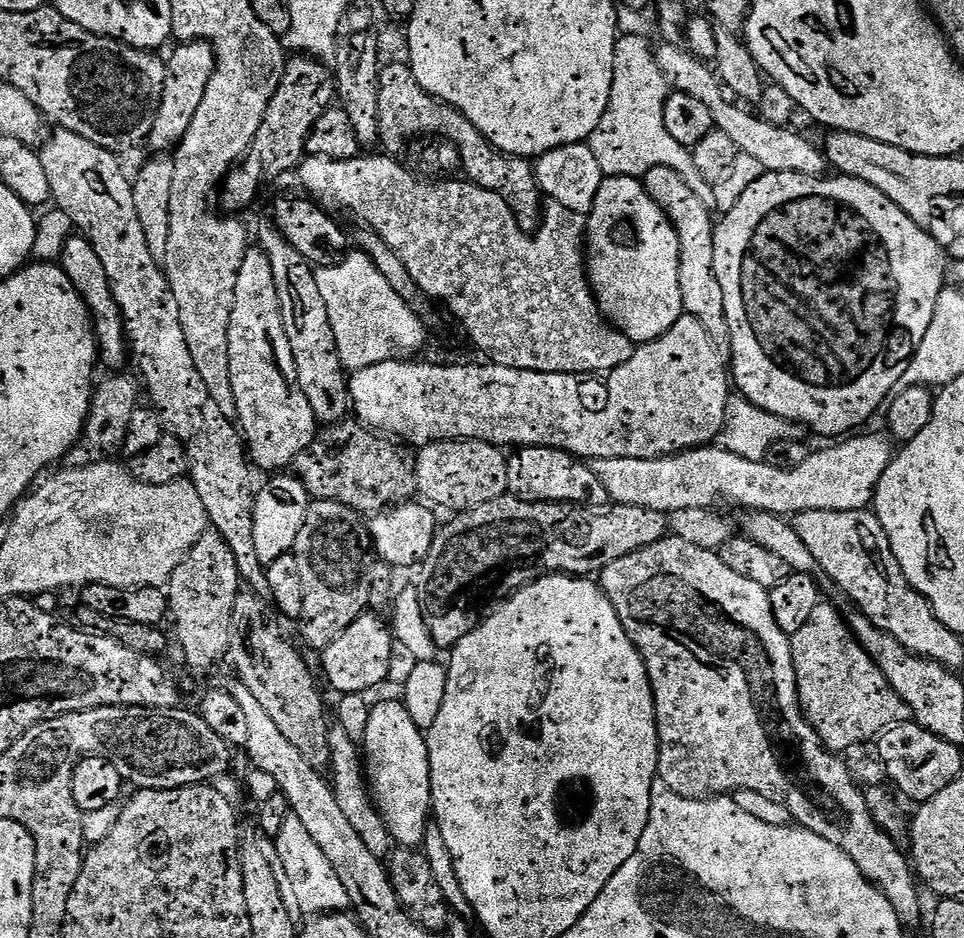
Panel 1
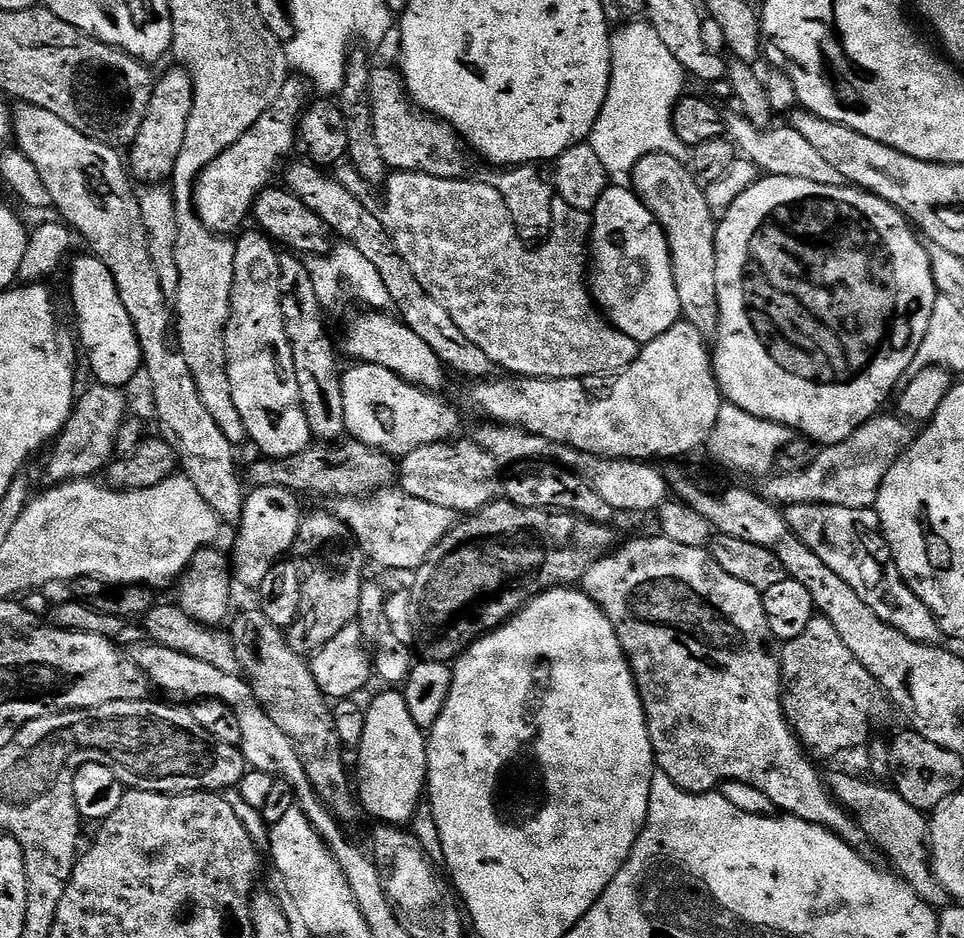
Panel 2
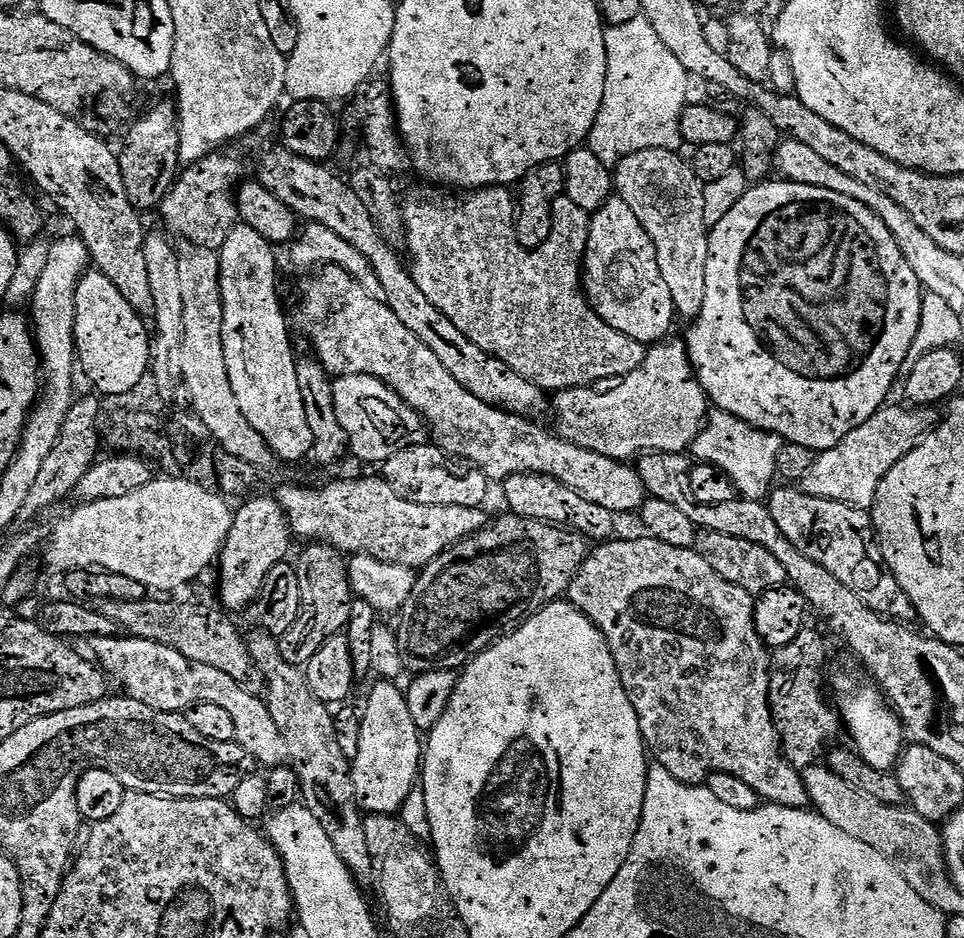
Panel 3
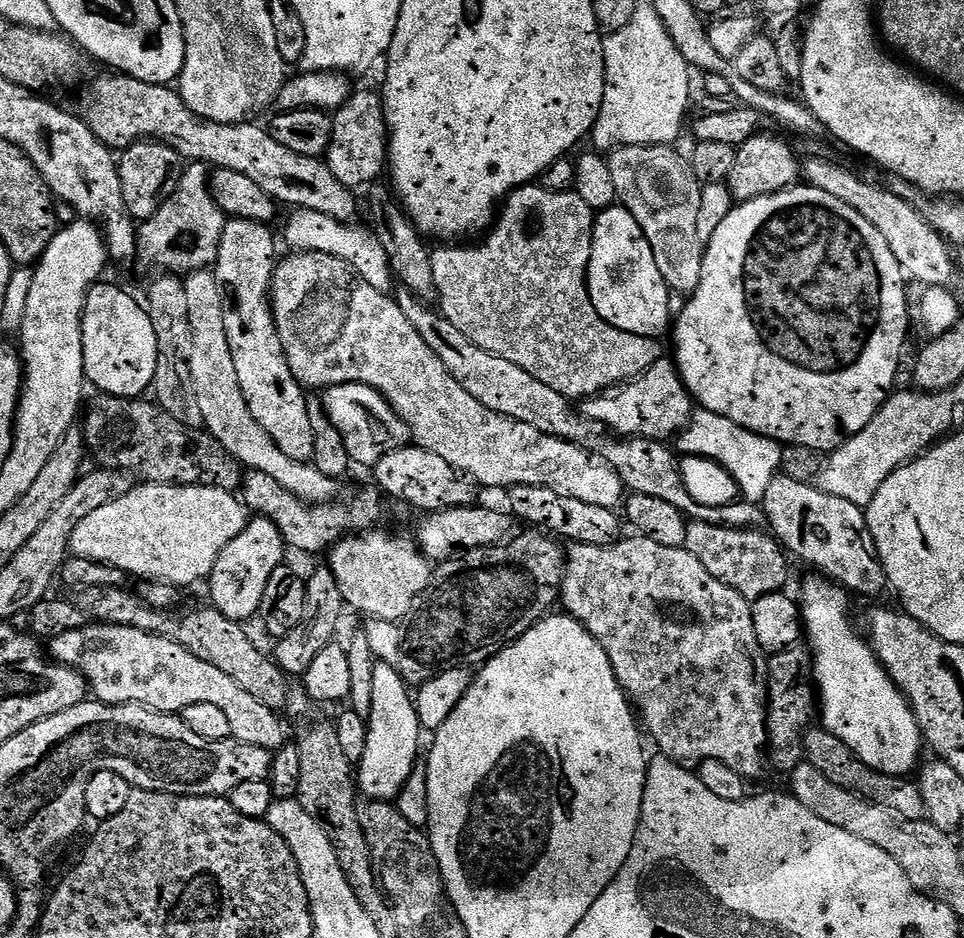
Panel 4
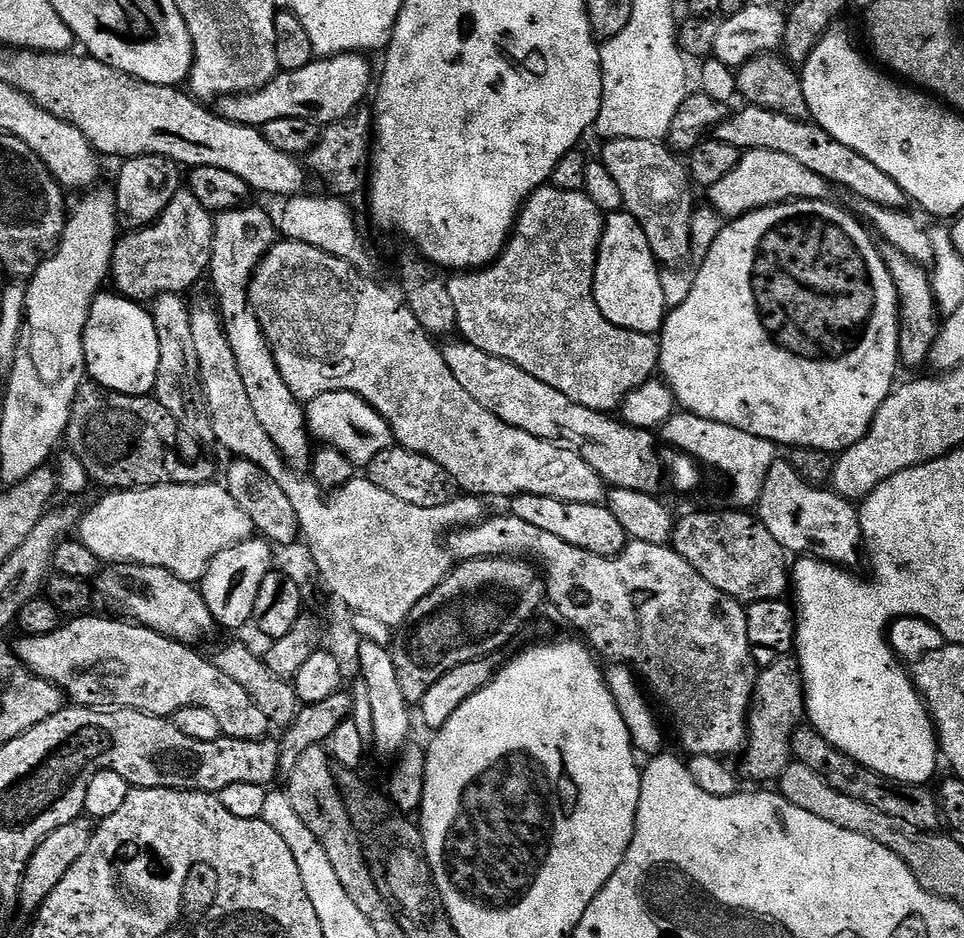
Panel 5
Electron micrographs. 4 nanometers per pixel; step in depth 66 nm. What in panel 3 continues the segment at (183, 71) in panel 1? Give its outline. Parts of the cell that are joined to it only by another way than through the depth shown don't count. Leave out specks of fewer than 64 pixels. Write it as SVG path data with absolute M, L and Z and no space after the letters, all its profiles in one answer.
M172 102L156 104L140 121L138 120L127 129L129 132L124 140L124 149L119 149L118 152L122 182L126 182L126 194L137 210L156 210L182 171L177 105Z

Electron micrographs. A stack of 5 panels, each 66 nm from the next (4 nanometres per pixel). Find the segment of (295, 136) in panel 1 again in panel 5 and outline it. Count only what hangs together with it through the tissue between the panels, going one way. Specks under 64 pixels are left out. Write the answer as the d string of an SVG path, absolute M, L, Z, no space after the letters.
M191 190L176 192L174 198L170 198L170 206L162 210L160 219L152 223L150 228L140 228L137 232L121 235L117 239L110 267L110 284L116 287L113 289L119 295L137 302L151 302L167 292L187 293L187 288L194 287L203 276L205 279L208 272L214 246L215 225L213 213L208 212L206 206L198 202L198 198L194 198Z

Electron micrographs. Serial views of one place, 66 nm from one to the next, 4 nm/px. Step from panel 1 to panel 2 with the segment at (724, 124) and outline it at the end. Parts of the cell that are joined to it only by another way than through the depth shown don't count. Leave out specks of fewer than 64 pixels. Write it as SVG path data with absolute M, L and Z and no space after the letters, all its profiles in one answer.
M742 114L728 116L726 120L726 136L736 146L736 151L741 157L744 156L752 164L761 168L761 173L782 178L806 178L806 182L818 182L821 186L842 186L846 181L838 170L832 169L790 126L773 126L769 129L754 126Z

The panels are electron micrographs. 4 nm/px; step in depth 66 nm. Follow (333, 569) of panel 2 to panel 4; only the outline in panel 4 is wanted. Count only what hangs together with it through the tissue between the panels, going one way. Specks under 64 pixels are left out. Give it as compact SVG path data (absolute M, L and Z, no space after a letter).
M321 566L312 577L307 577L304 585L304 609L302 619L294 630L290 630L284 636L275 641L276 652L274 659L289 677L303 677L304 671L314 662L314 658L328 644L333 643L336 627L340 624L340 611L345 611L346 605L342 594L336 585L336 579L332 577L332 569Z

